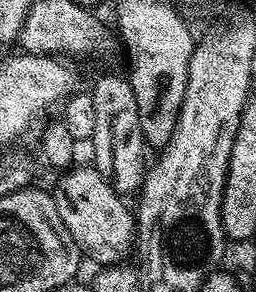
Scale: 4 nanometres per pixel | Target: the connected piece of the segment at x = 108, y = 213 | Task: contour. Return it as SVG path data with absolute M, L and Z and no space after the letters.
M75 164L73 167L57 174L58 182L52 188L52 196L56 203L56 211L60 211L62 225L68 227L68 235L72 235L78 248L87 258L99 261L105 267L123 260L122 253L135 248L136 217L125 205L123 198L114 186L93 164Z

